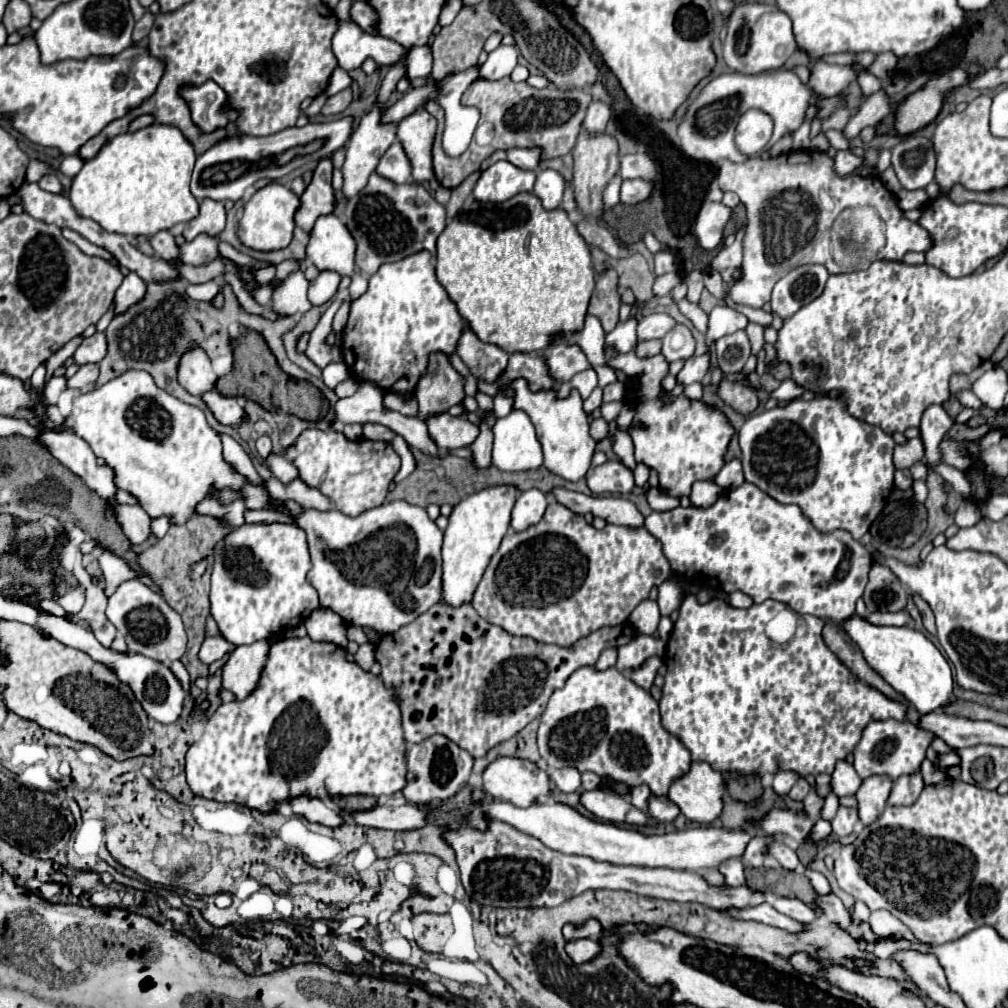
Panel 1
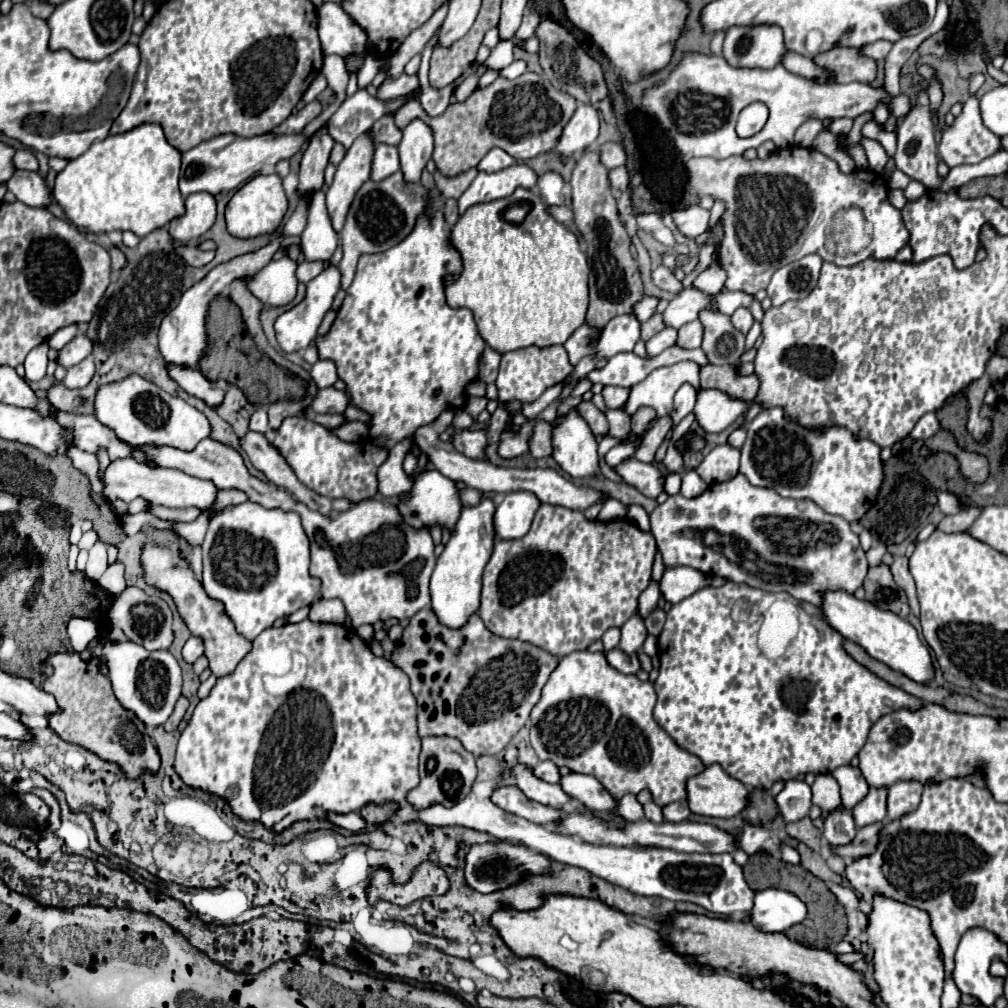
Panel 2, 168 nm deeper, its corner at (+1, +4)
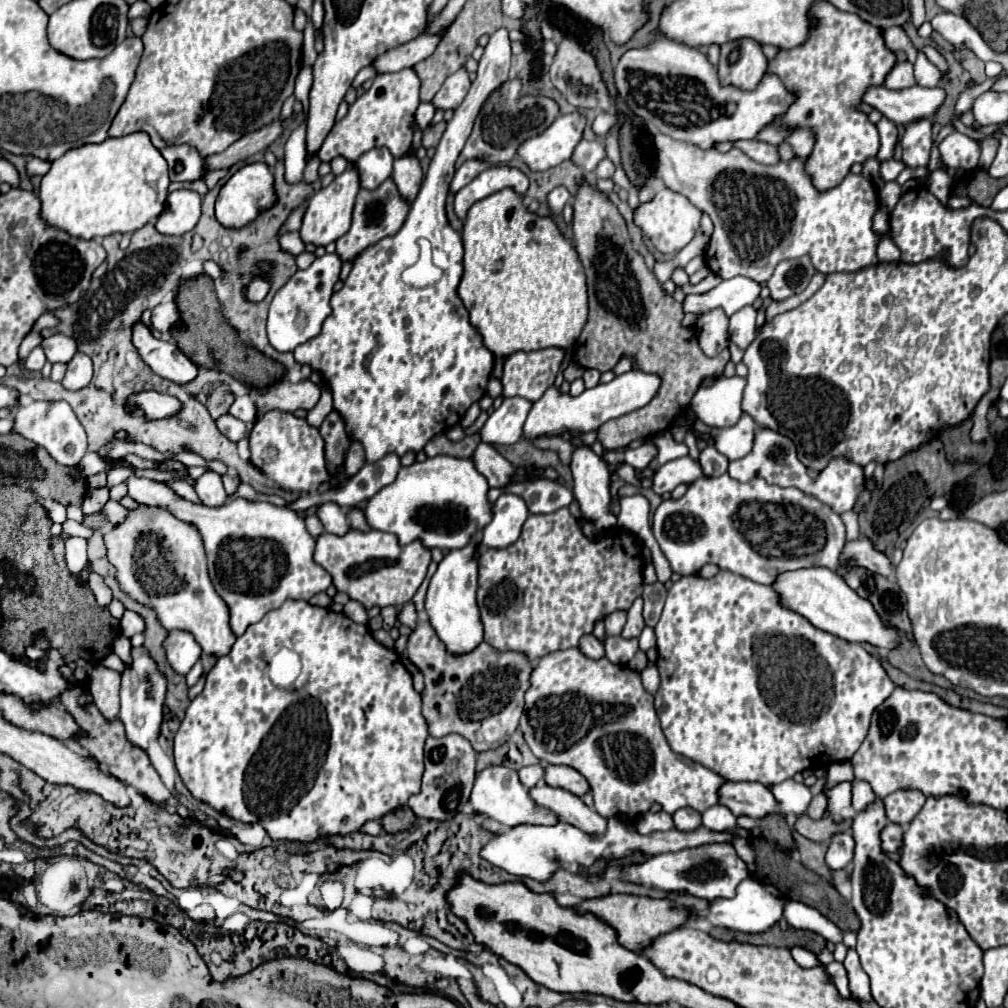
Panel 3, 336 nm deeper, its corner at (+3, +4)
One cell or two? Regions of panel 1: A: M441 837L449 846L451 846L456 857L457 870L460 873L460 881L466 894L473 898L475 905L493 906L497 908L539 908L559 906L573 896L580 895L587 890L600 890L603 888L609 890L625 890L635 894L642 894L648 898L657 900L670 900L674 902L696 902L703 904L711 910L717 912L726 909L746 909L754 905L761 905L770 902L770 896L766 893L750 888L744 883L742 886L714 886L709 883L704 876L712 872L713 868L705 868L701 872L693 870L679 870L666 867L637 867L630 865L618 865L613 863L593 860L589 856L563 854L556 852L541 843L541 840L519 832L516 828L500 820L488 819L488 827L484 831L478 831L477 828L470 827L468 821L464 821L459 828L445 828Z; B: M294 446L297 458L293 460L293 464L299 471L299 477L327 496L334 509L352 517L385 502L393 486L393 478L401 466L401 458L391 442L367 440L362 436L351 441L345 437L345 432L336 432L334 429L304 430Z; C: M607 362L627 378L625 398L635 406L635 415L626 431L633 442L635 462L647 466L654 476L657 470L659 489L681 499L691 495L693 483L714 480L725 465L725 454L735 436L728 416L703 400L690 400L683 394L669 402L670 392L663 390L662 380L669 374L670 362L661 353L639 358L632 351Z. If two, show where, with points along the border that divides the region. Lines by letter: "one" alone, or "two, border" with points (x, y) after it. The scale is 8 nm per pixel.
A: one
B: one
C: one

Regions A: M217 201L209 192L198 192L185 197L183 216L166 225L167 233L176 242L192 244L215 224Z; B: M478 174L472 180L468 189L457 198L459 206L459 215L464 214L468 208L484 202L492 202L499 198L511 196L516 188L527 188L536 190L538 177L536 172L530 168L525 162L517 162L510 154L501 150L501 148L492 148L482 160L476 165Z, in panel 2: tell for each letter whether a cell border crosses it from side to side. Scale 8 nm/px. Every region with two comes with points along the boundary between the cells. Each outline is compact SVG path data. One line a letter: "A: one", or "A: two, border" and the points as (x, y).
A: one
B: two, border (517, 162), (496, 171), (478, 171)

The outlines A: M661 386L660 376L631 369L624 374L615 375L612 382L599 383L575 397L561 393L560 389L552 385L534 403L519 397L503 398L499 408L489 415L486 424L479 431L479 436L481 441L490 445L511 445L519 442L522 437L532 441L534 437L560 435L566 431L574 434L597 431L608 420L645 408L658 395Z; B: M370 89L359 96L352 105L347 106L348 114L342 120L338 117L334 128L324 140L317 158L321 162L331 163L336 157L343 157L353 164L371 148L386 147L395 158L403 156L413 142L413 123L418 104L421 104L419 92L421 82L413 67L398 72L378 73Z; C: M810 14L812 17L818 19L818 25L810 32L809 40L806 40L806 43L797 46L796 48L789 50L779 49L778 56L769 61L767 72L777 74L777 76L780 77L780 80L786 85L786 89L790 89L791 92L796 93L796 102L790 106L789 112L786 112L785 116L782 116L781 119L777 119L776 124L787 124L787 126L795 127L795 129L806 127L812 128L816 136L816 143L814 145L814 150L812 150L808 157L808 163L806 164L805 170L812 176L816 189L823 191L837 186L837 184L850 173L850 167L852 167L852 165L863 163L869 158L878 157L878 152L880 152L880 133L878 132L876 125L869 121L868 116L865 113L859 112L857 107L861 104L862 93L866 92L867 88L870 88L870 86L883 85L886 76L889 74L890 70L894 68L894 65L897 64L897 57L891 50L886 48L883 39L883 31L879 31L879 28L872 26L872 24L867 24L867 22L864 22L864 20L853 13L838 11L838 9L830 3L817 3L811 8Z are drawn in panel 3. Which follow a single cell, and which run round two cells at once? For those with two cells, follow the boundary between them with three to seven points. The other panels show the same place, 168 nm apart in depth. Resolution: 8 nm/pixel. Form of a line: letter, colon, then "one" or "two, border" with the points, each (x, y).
A: two, border (533, 403), (523, 424), (523, 436)
B: one
C: one

